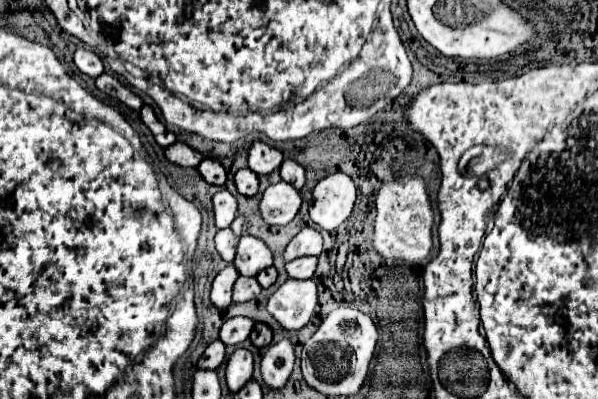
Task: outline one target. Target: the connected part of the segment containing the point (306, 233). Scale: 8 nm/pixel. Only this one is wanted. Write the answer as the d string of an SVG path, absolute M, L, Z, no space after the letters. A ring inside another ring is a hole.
M303 228L283 250L283 260L291 262L295 258L303 258L303 256L319 256L323 246L323 238L317 230L313 228Z

